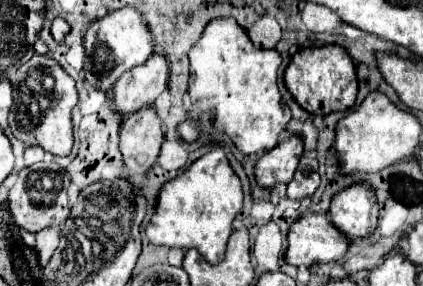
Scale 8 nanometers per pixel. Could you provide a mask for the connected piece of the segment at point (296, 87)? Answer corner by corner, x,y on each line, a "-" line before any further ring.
340,45
300,49
292,57
284,73
284,83
294,95
294,99
300,103
300,107
304,107
312,115
328,115
334,111
346,111
354,105
358,97
358,77
356,77
354,59

